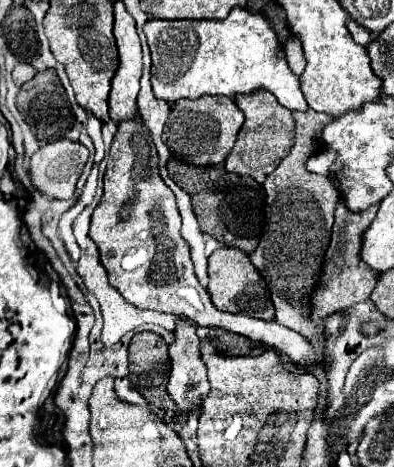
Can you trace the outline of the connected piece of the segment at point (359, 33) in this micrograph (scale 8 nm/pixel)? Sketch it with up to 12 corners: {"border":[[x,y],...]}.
{"border":[[355,20],[347,22],[347,30],[361,46],[371,42],[369,30]]}

